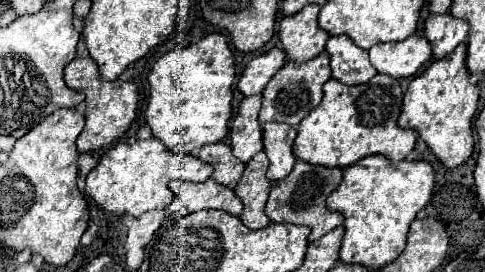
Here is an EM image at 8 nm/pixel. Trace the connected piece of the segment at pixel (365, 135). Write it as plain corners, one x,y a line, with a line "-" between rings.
376,74
370,82
358,86
342,86
330,78
324,84
322,102
298,124
294,140
294,156
314,166
346,168
366,156
380,154
394,164
404,160
416,144
414,130
402,130
396,120
400,116
402,92
396,78

